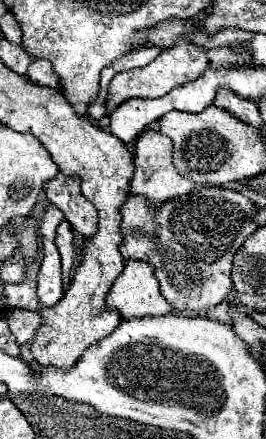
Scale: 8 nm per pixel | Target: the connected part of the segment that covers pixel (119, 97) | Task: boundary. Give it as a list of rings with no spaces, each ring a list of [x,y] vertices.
[[[180,42],[176,50],[162,50],[148,66],[134,68],[128,72],[120,72],[112,78],[108,98],[106,98],[106,112],[114,112],[122,102],[130,98],[160,98],[168,94],[172,88],[196,80],[206,68],[220,68],[220,66],[248,66],[248,62],[240,62],[232,50],[200,50],[192,46],[192,42]]]

